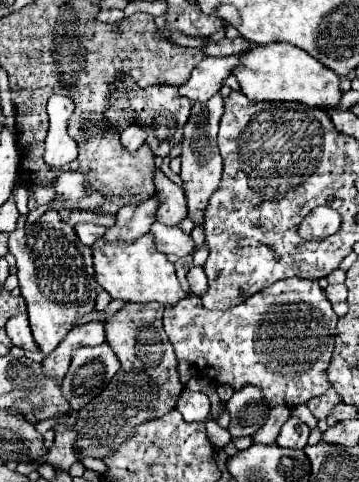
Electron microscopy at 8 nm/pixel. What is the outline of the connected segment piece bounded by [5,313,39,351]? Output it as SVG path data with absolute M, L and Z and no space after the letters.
M25 313L7 321L5 329L7 329L7 335L13 341L13 345L17 345L25 351L39 351L39 347L35 345L35 339L31 337L31 329L29 329L29 321L27 321Z

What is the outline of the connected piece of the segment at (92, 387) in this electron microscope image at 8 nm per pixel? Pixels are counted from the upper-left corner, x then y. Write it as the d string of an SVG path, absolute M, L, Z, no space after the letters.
M107 343L77 349L61 383L63 397L69 401L71 409L79 411L93 401L107 387L117 369L119 361Z

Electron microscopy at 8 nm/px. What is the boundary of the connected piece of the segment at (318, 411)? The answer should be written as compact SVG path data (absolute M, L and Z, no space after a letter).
M331 387L331 389L327 389L327 393L323 393L323 395L319 395L319 397L313 397L307 405L309 405L311 413L313 413L317 419L325 419L339 401L341 401L341 397L339 397L337 391Z

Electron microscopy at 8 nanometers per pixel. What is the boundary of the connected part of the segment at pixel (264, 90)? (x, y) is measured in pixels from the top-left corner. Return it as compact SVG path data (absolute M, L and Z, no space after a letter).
M287 43L259 45L253 47L251 53L243 53L241 61L243 67L235 69L233 75L237 77L241 91L251 101L297 101L307 107L325 111L331 111L341 103L343 91L339 87L339 75L295 45Z

